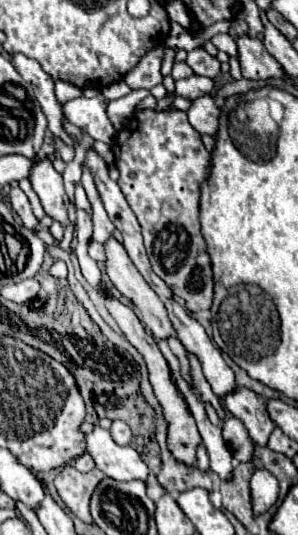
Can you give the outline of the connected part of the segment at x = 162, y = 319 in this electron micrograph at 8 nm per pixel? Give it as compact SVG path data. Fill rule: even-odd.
M111 239L111 241L105 243L105 251L107 251L107 263L105 263L105 267L107 267L107 277L109 277L109 281L111 281L127 299L131 299L133 305L141 311L143 323L145 323L145 327L153 333L153 337L155 337L155 339L165 339L165 341L169 343L169 349L171 349L173 355L179 359L183 379L185 379L189 385L193 385L193 379L191 379L191 375L189 375L189 355L187 355L187 349L185 349L183 343L177 339L177 331L173 329L173 325L171 325L171 321L169 321L169 317L167 317L165 305L163 305L161 299L157 297L157 293L147 285L147 281L141 277L141 273L133 267L133 263L131 263L131 259L129 259L129 255L127 255L127 251L125 251L125 247L123 247L121 243L117 243L115 239Z

